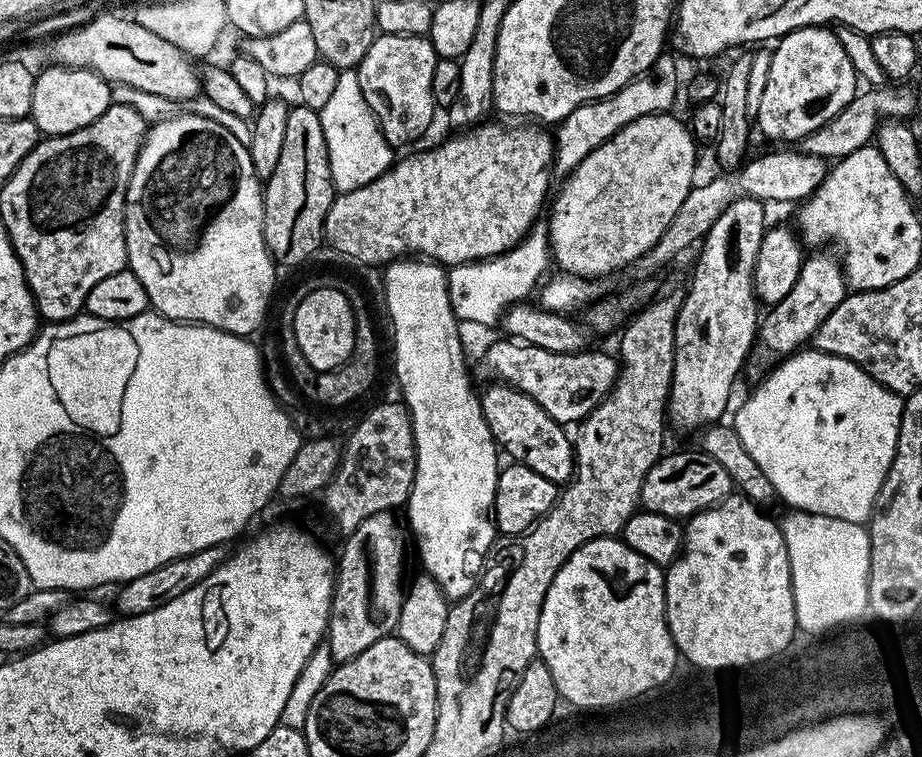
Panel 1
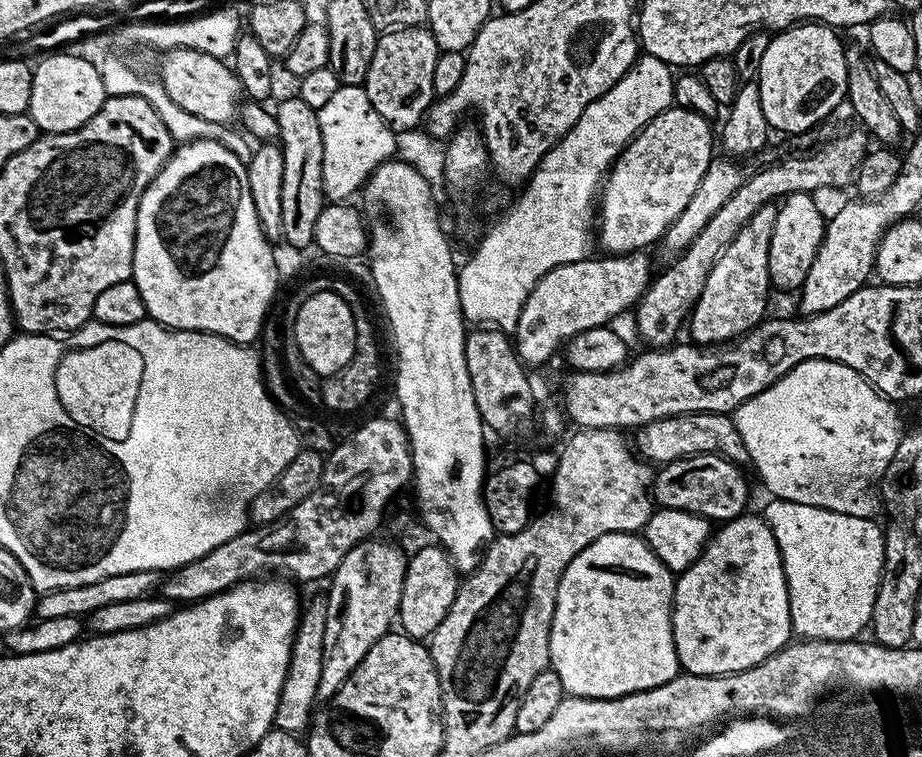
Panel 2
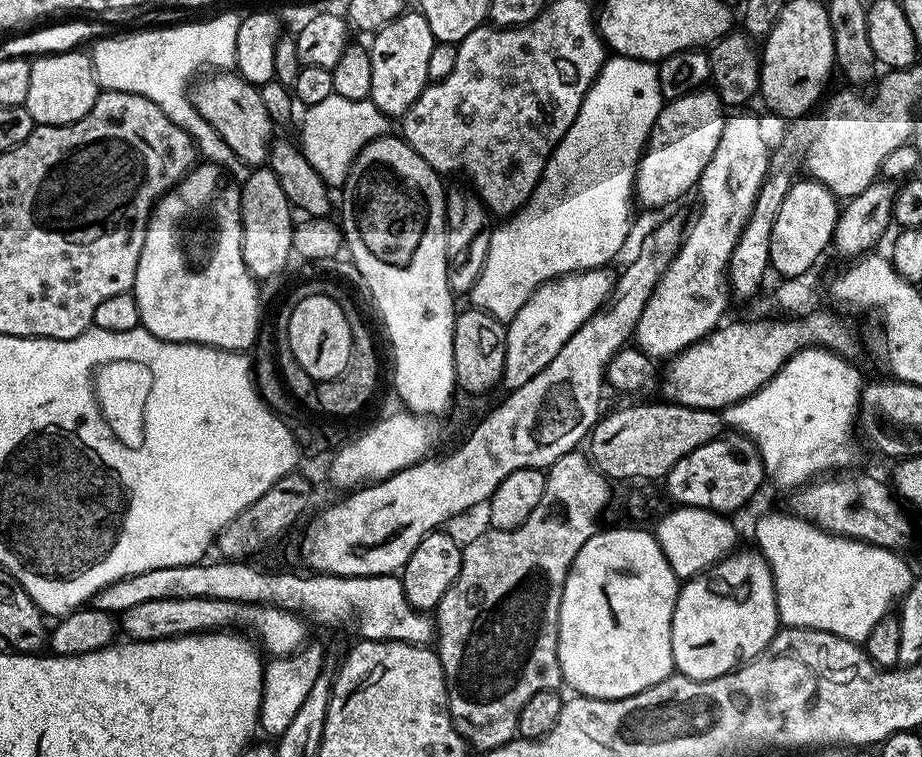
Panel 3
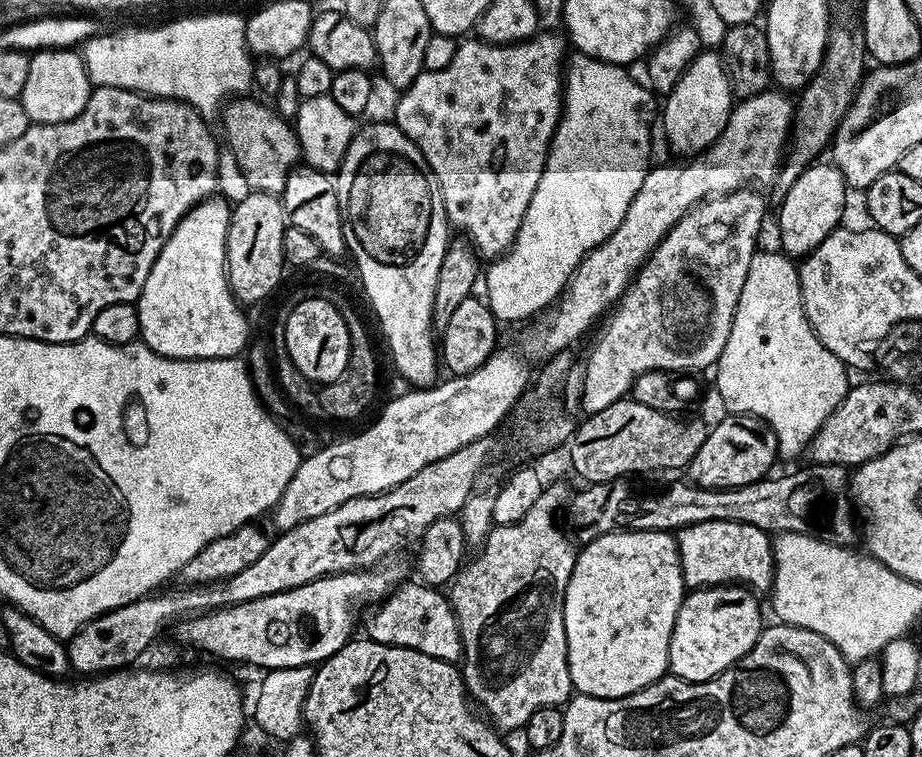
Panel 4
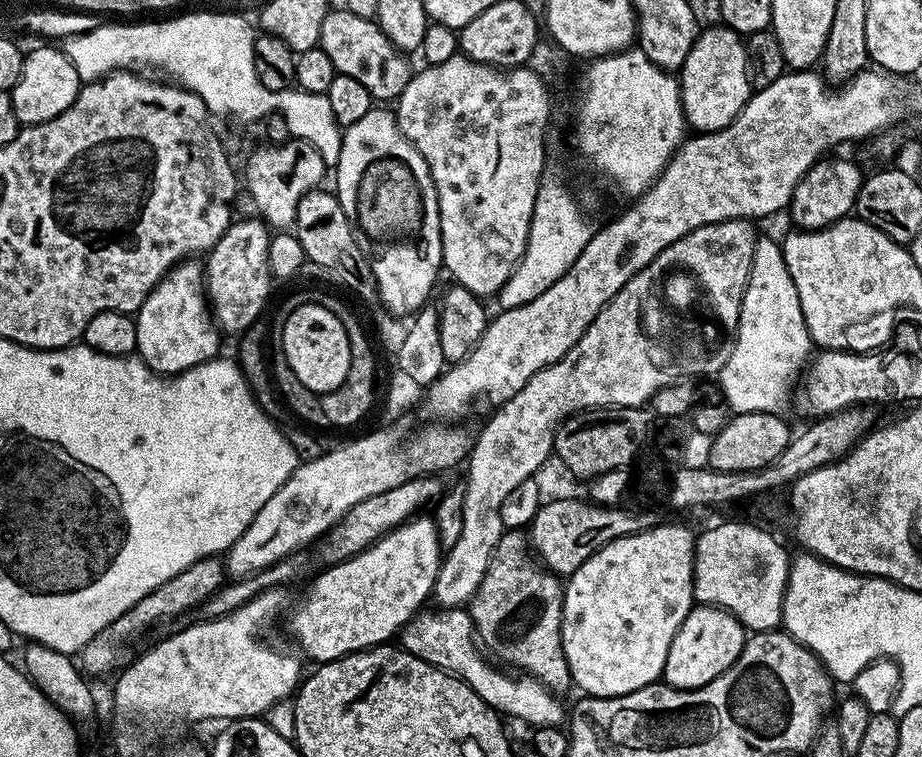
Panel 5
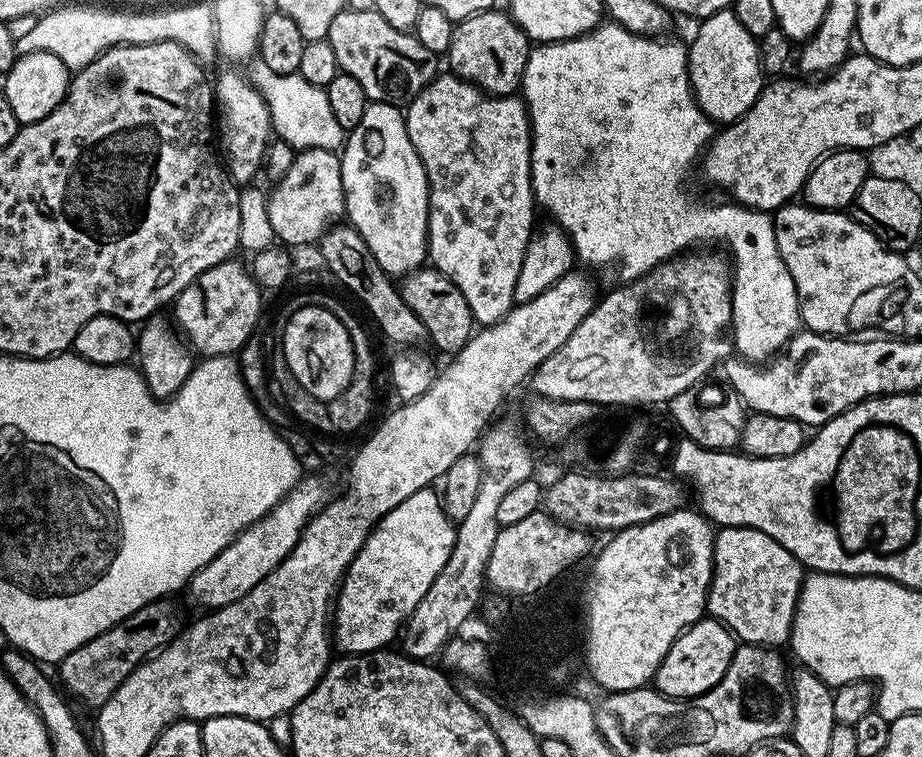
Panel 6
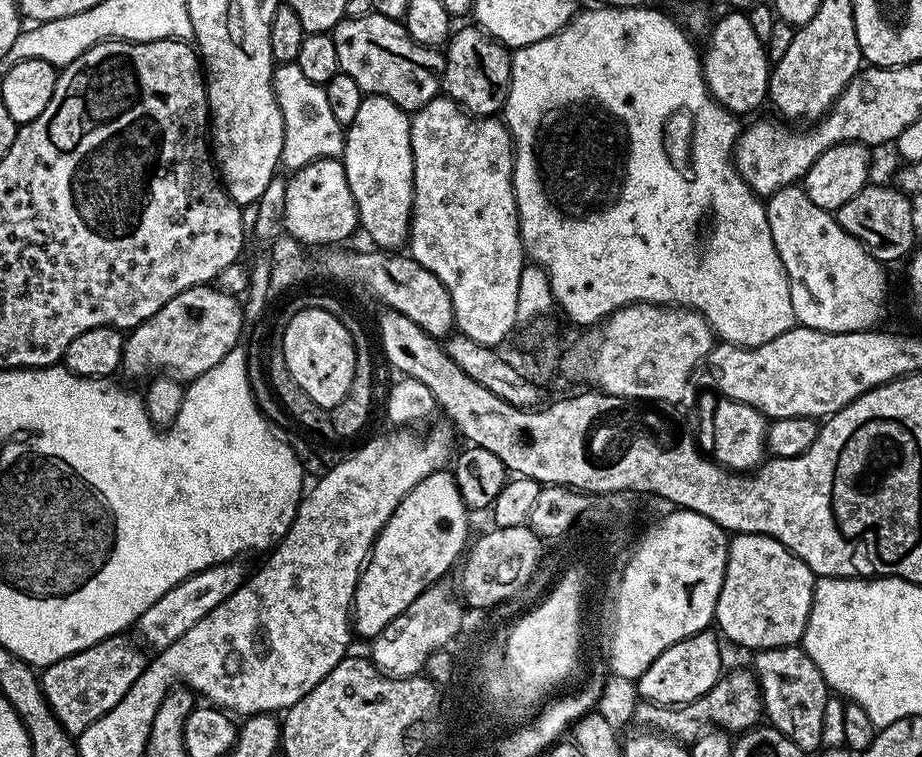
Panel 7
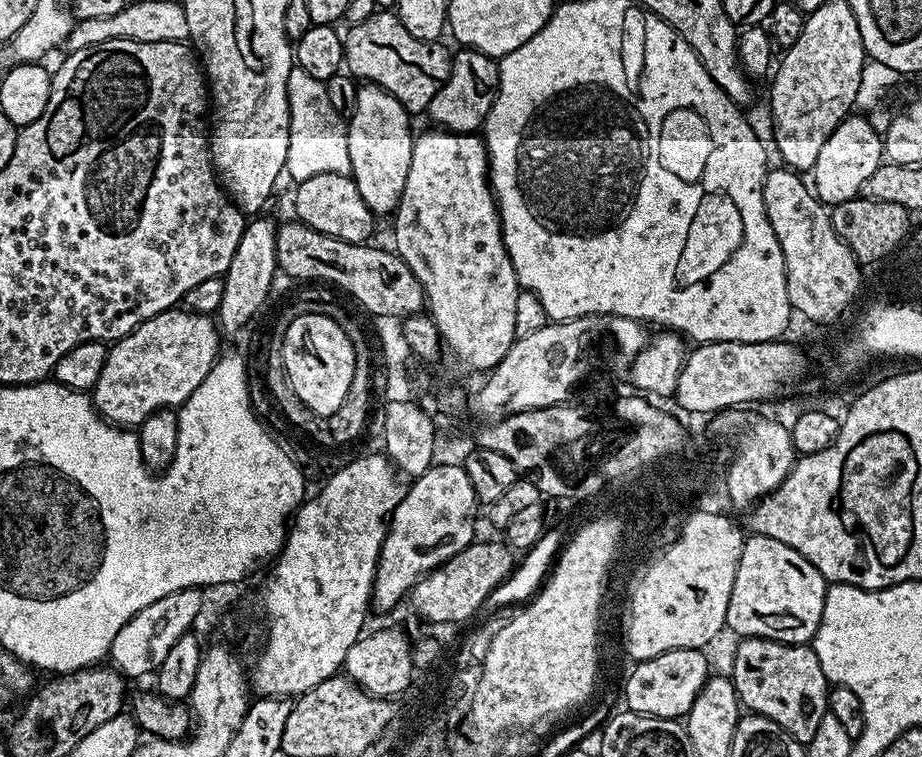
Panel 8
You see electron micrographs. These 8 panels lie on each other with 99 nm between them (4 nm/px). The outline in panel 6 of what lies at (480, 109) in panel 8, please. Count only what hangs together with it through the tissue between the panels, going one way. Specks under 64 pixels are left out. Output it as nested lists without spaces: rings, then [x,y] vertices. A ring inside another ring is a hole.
[[[496,11],[479,12],[470,18],[459,21],[453,27],[446,59],[448,59],[449,66],[452,67],[449,69],[460,79],[470,81],[474,87],[481,88],[490,96],[510,96],[521,87],[530,51],[530,41],[528,35],[512,21],[511,15],[507,11]]]

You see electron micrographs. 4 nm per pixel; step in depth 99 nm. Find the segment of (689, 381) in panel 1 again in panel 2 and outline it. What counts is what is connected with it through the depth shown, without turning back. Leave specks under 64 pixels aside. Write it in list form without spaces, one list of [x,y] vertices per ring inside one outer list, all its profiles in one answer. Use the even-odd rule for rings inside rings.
[[[775,203],[762,206],[758,214],[754,214],[748,222],[738,230],[738,234],[726,250],[714,262],[710,274],[706,278],[706,286],[702,286],[702,294],[693,306],[690,319],[686,324],[686,332],[691,339],[701,346],[727,344],[756,327],[765,319],[768,308],[768,255],[770,254],[770,234],[774,234],[774,218],[777,205]]]

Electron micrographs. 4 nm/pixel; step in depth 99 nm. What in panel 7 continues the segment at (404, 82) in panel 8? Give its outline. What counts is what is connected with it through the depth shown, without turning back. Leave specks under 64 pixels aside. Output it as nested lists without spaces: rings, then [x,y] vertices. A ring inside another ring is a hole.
[[[371,11],[362,18],[345,18],[337,22],[330,33],[334,42],[334,50],[338,50],[340,71],[345,72],[369,96],[381,96],[409,114],[415,114],[419,108],[426,106],[435,96],[441,95],[444,82],[444,58],[437,49],[427,48],[414,38],[404,28],[399,20],[391,20]]]

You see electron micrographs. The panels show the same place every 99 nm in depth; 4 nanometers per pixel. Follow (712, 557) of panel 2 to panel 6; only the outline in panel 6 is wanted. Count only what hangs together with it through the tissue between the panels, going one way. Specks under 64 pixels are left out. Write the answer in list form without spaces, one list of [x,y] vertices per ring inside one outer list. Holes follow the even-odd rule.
[[[701,618],[688,625],[684,633],[677,638],[666,658],[658,666],[654,677],[654,687],[663,696],[701,696],[710,690],[726,674],[732,656],[736,653],[738,641],[723,624],[711,618]]]

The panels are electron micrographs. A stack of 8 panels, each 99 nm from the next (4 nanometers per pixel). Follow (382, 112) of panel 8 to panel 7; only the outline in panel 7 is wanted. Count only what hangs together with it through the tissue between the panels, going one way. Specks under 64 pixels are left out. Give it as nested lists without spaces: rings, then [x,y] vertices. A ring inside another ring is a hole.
[[[365,95],[362,106],[358,110],[358,115],[352,124],[347,125],[344,138],[344,155],[342,163],[346,170],[346,182],[350,182],[350,194],[354,194],[356,203],[356,215],[359,227],[364,228],[364,232],[373,240],[375,247],[380,250],[400,250],[408,243],[408,229],[412,226],[412,183],[414,182],[414,166],[412,165],[412,147],[410,146],[410,116],[402,111],[397,104],[390,102],[381,96]]]

